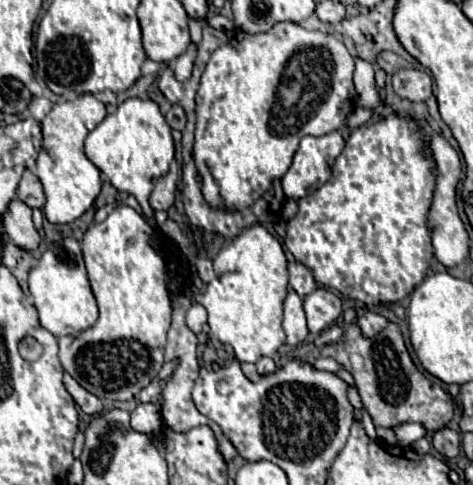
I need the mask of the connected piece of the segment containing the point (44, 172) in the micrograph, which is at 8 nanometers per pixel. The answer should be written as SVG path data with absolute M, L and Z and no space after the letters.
M86 94L86 126L82 122L82 98L68 102L58 102L52 106L52 110L42 120L42 154L38 156L38 178L46 192L46 204L44 214L52 224L70 224L76 218L80 218L96 200L100 194L100 170L86 158L84 154L84 138L90 132L90 126L94 128L106 118L106 106L102 100L98 100L94 94Z

